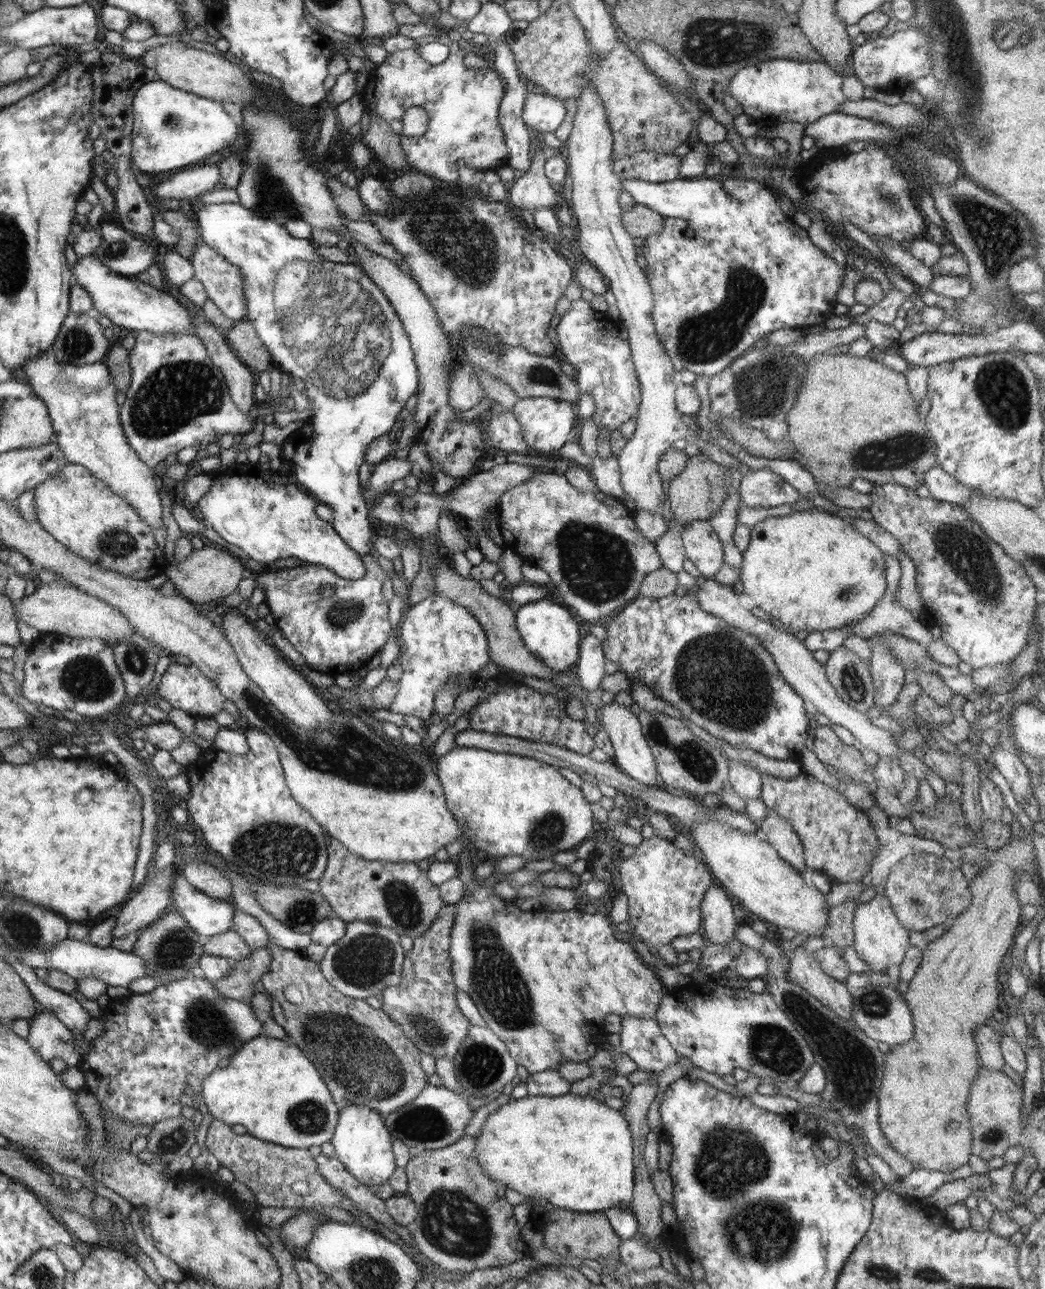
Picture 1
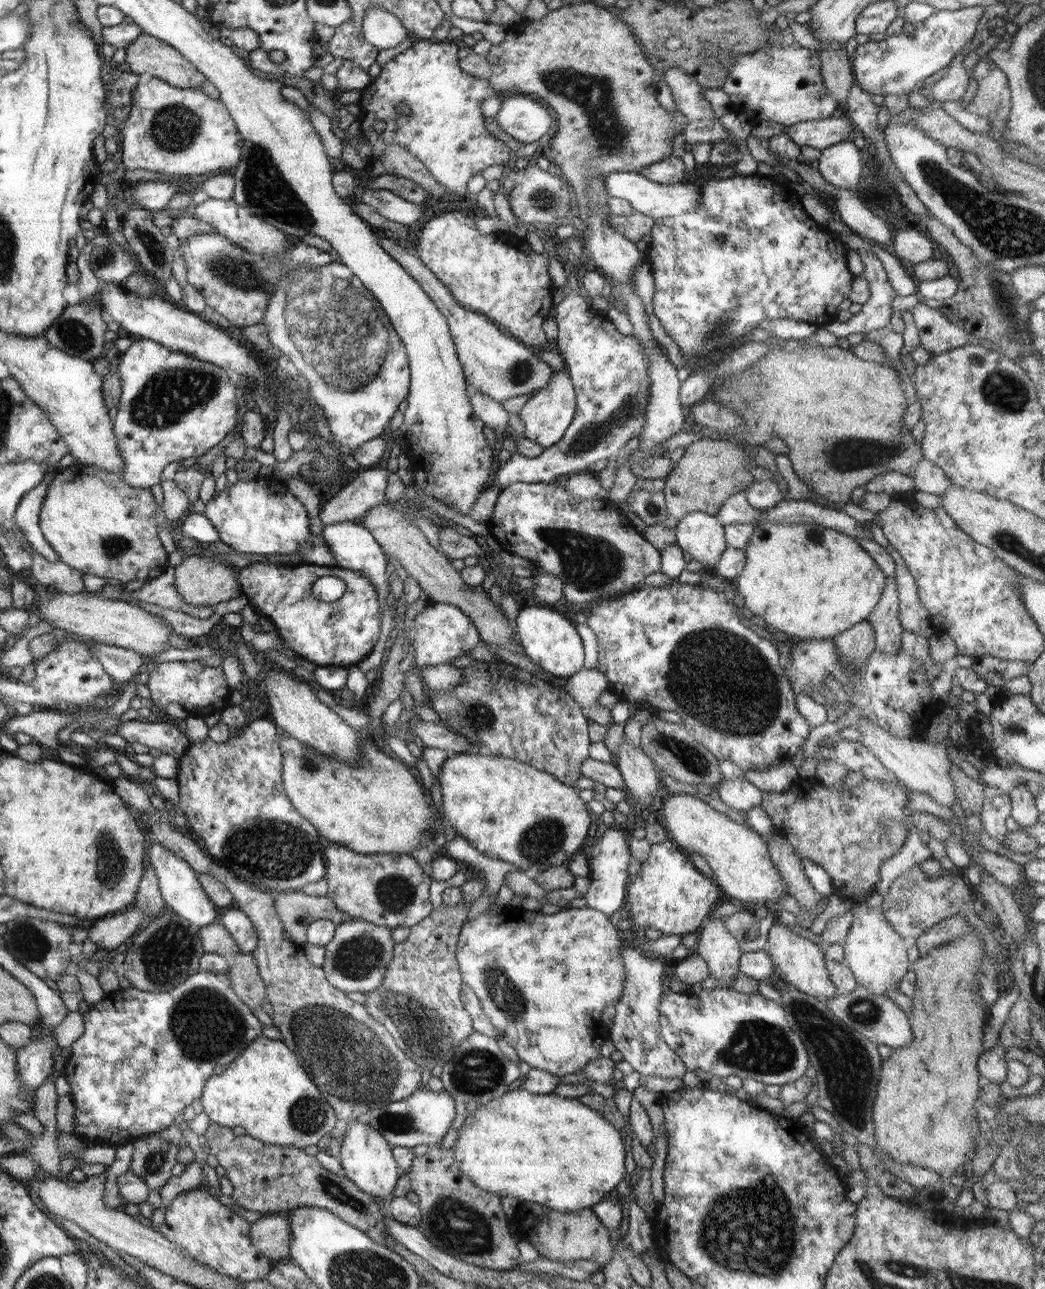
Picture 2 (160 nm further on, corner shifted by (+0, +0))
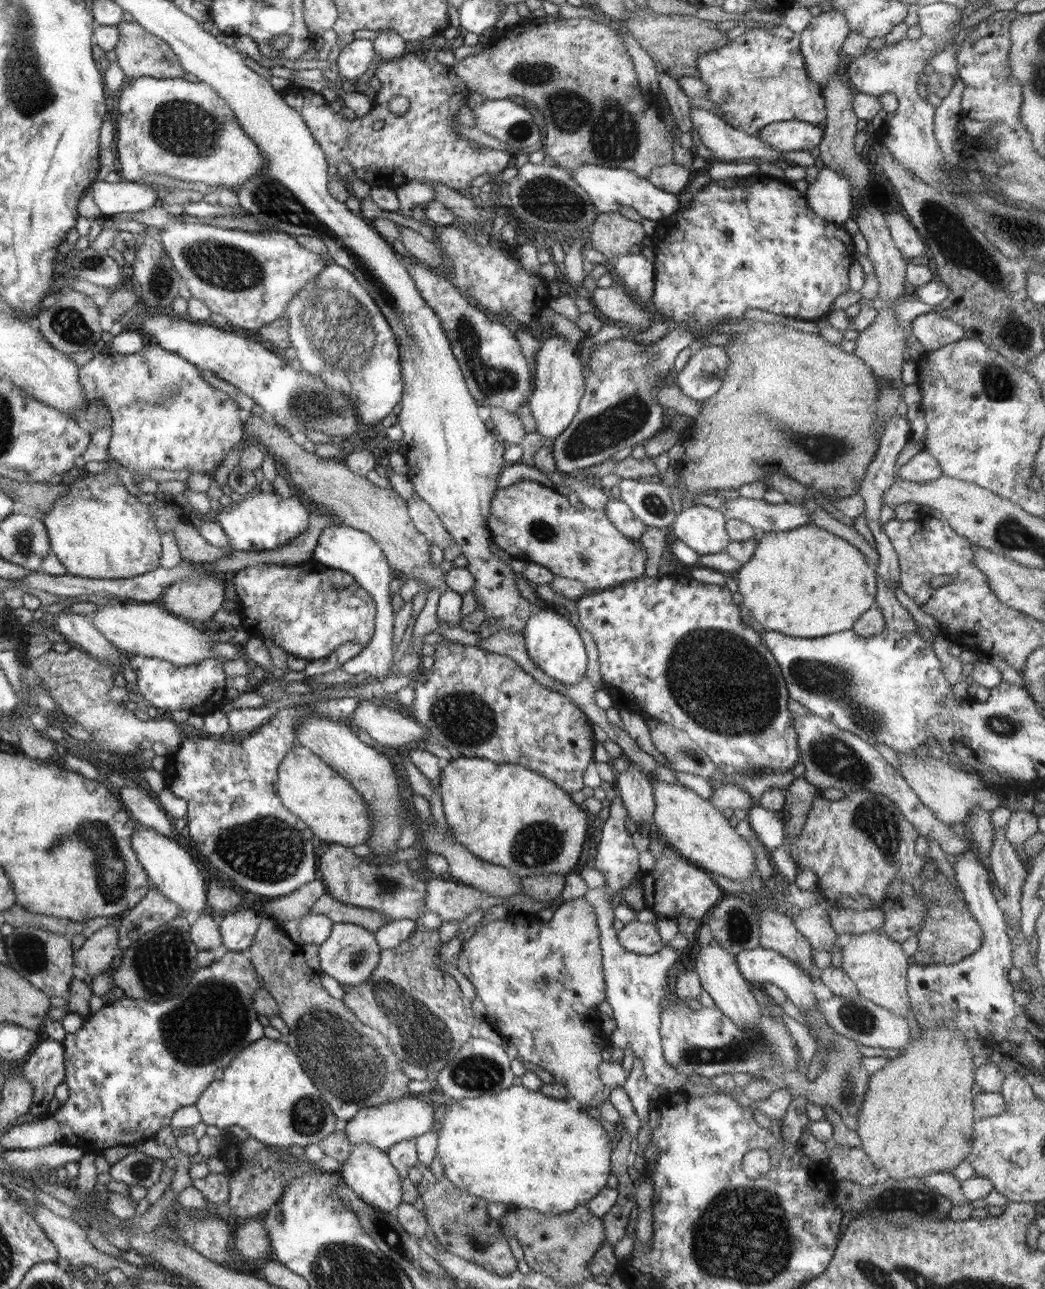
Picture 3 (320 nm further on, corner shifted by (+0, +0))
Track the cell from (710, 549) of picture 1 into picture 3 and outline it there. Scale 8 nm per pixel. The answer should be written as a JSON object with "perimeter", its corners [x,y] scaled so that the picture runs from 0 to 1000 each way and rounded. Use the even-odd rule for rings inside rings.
{"perimeter":[[[665,391],[655,394],[642,407],[643,413],[671,431],[694,428],[700,420],[695,411],[696,402],[687,397]]]}

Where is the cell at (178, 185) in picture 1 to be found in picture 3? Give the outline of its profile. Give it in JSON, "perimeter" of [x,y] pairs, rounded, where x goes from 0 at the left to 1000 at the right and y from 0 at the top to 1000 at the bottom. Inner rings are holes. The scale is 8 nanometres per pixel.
{"perimeter":[[[116,139],[111,142],[90,141],[88,154],[100,169],[115,164],[136,164],[154,158],[147,145]]]}

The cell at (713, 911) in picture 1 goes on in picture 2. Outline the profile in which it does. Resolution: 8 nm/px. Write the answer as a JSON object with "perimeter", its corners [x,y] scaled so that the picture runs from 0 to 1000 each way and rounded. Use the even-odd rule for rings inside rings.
{"perimeter":[[[695,712],[678,714],[668,725],[666,742],[676,746],[679,759],[687,762],[687,767],[695,767],[706,756],[707,744],[710,742],[708,732],[695,722]]]}

